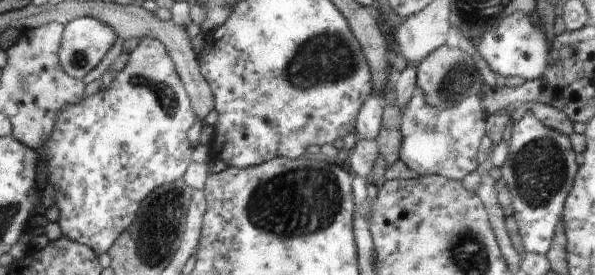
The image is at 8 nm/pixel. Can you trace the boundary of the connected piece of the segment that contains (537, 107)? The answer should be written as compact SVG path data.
M523 103L515 110L510 110L512 121L515 123L524 117L524 114L532 113L536 119L550 129L555 129L558 133L572 135L573 123L568 116L559 109L543 103Z

